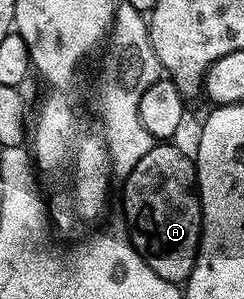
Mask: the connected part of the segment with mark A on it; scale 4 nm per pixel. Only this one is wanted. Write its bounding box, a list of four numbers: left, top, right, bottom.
[122,143,202,283]

